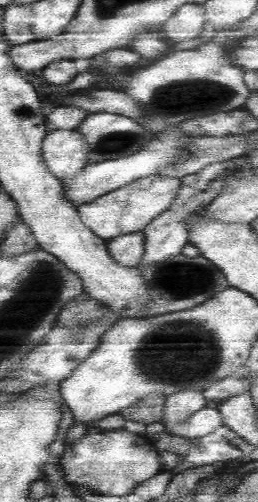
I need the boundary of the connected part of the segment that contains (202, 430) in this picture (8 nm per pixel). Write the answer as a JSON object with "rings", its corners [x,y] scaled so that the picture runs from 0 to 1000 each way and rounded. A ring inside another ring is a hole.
{"rings":[[[787,811],[771,819],[756,819],[748,827],[733,827],[717,839],[686,843],[678,863],[694,871],[733,871],[733,875],[771,875],[795,871],[810,863],[826,863],[833,855],[864,851],[864,831],[857,819],[833,811]]]}

